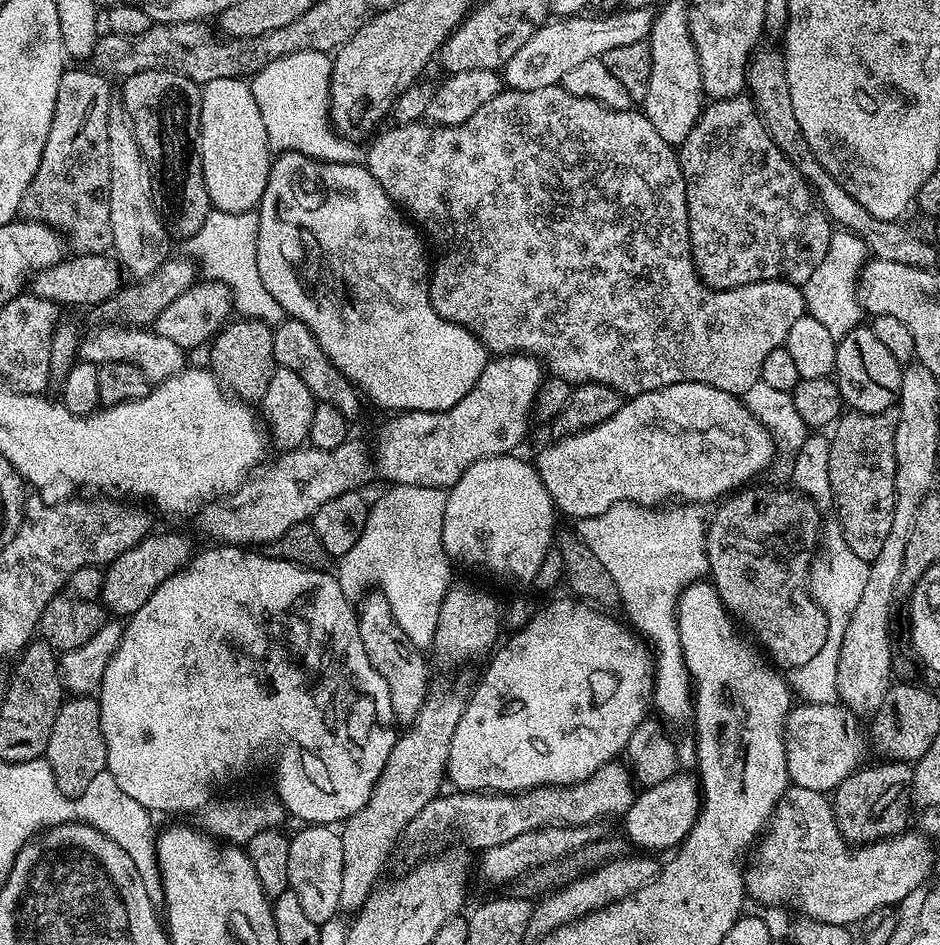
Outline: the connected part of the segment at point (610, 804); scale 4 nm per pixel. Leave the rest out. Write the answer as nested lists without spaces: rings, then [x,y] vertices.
[[[615,760],[588,779],[574,784],[544,784],[520,793],[449,792],[432,799],[407,826],[405,843],[438,846],[448,838],[462,838],[477,852],[510,842],[529,830],[546,825],[593,824],[606,816],[624,815],[636,797],[636,784],[628,766]]]

